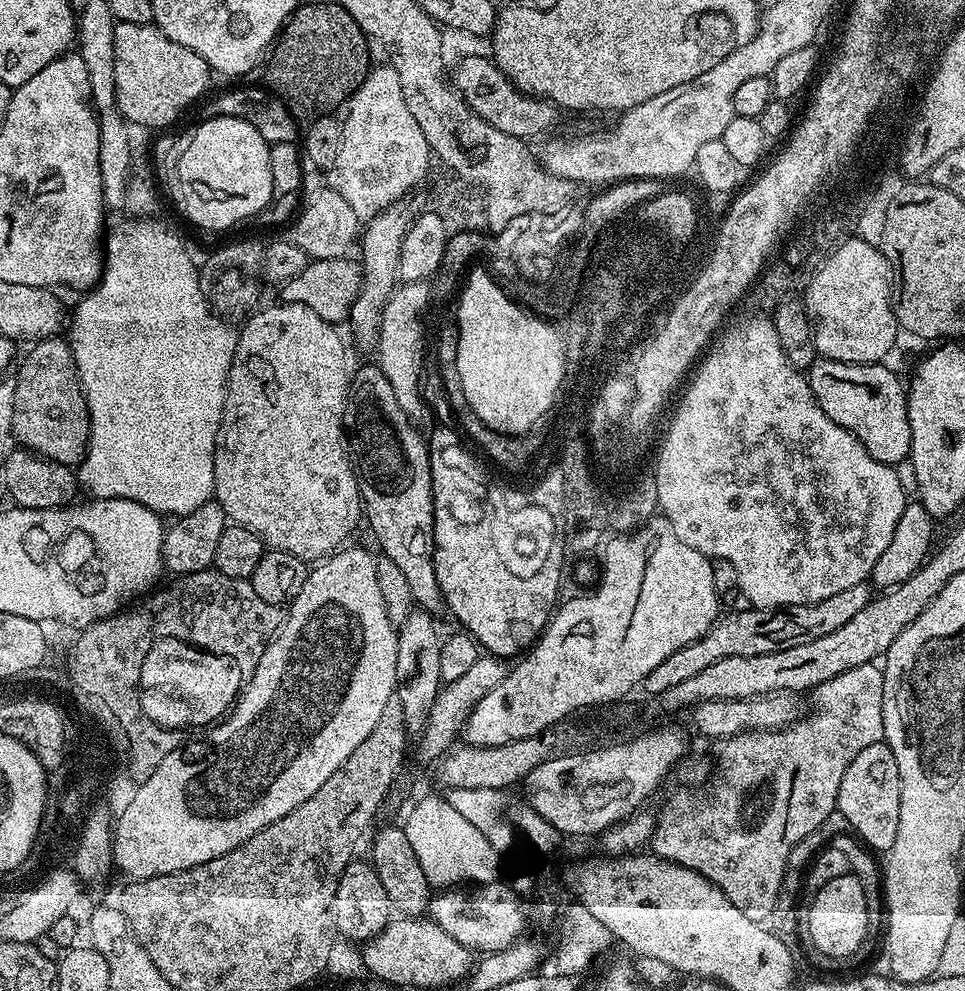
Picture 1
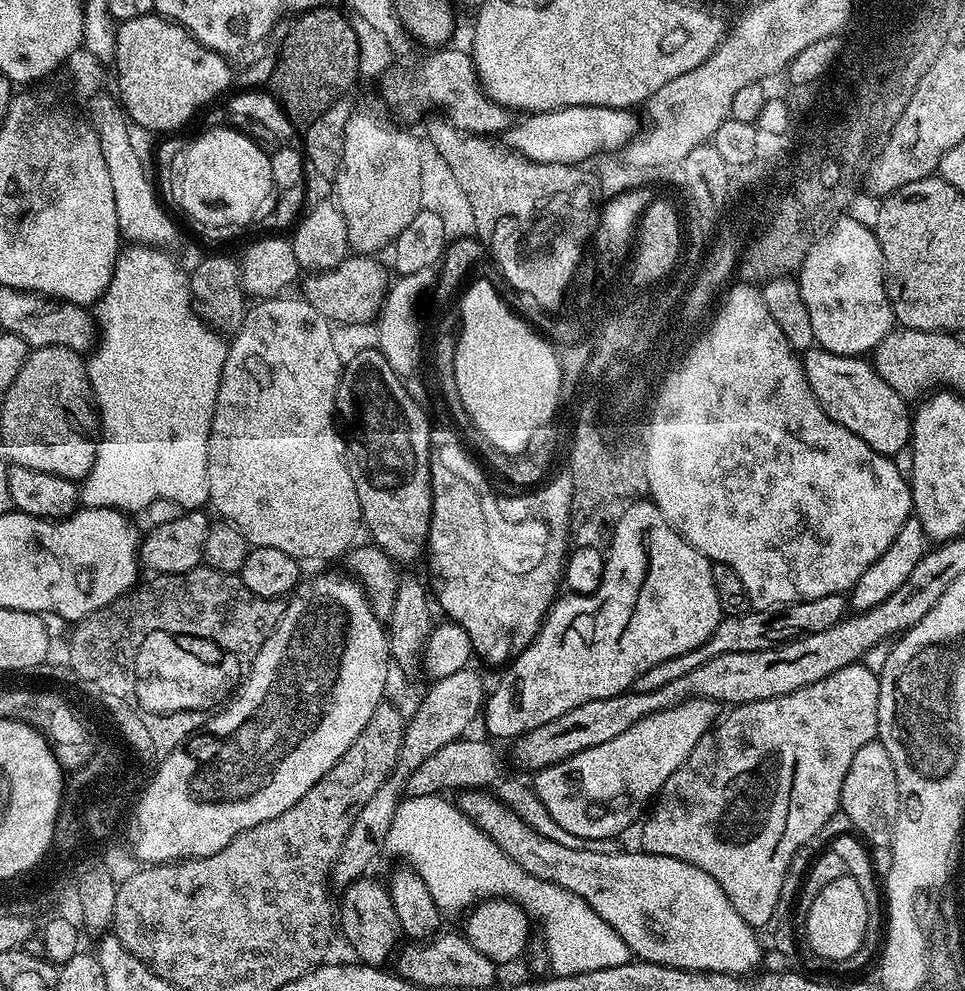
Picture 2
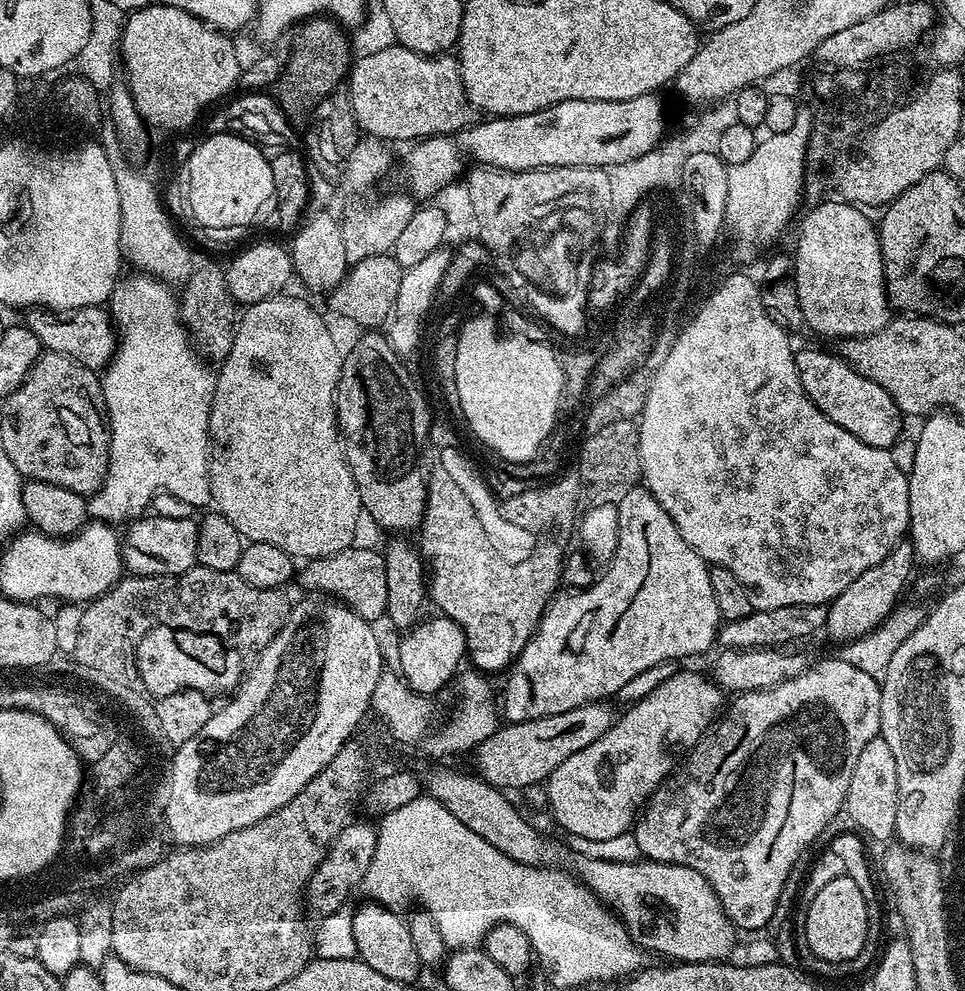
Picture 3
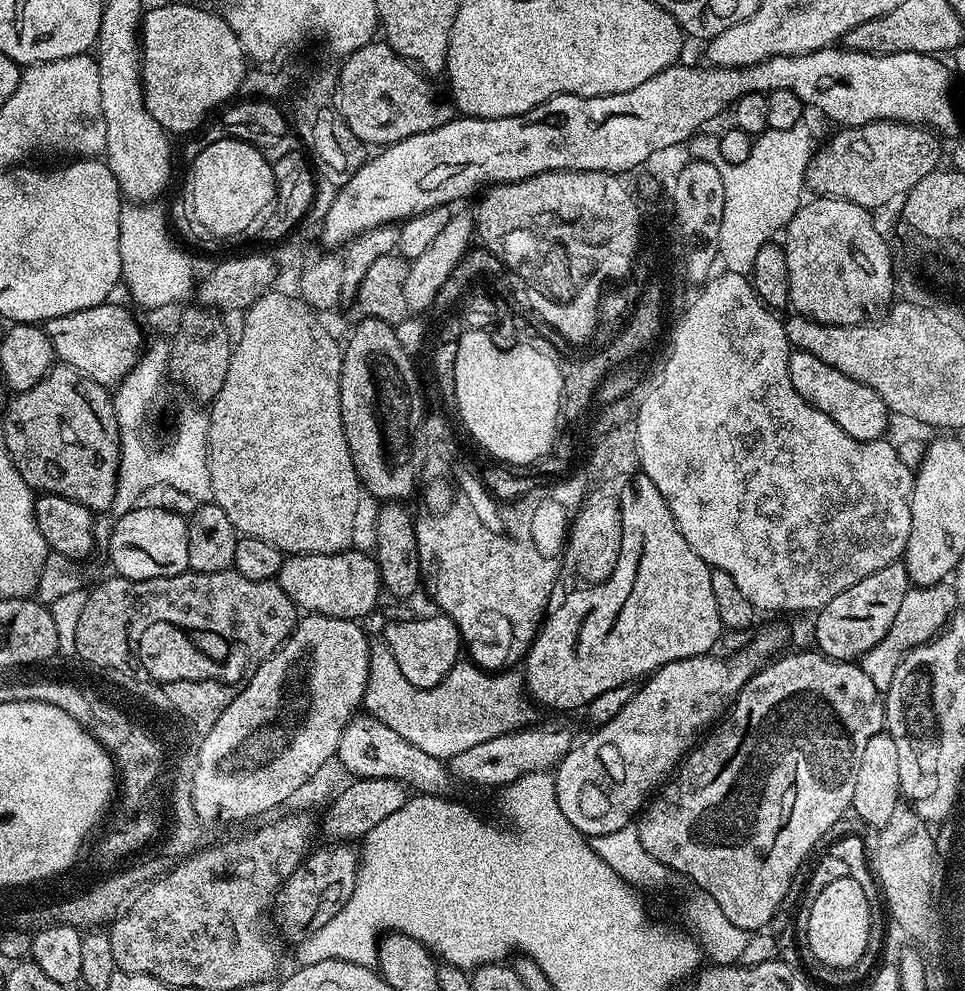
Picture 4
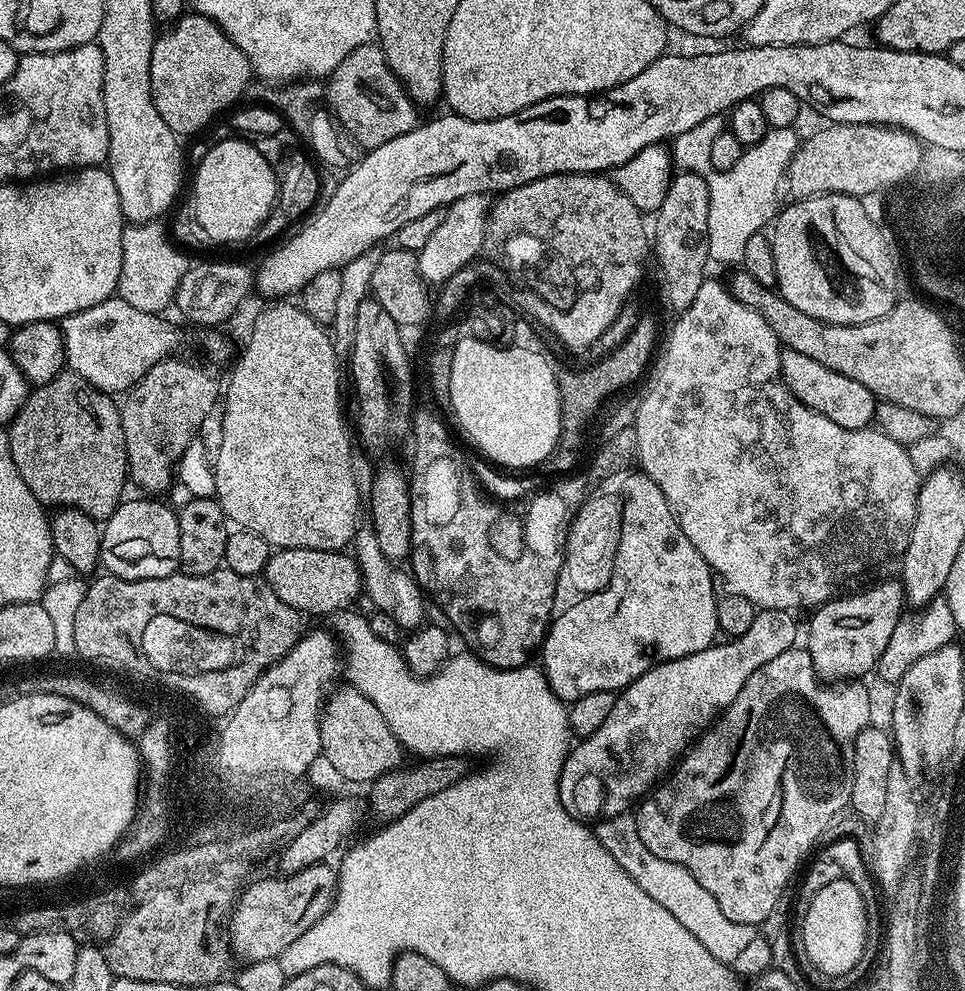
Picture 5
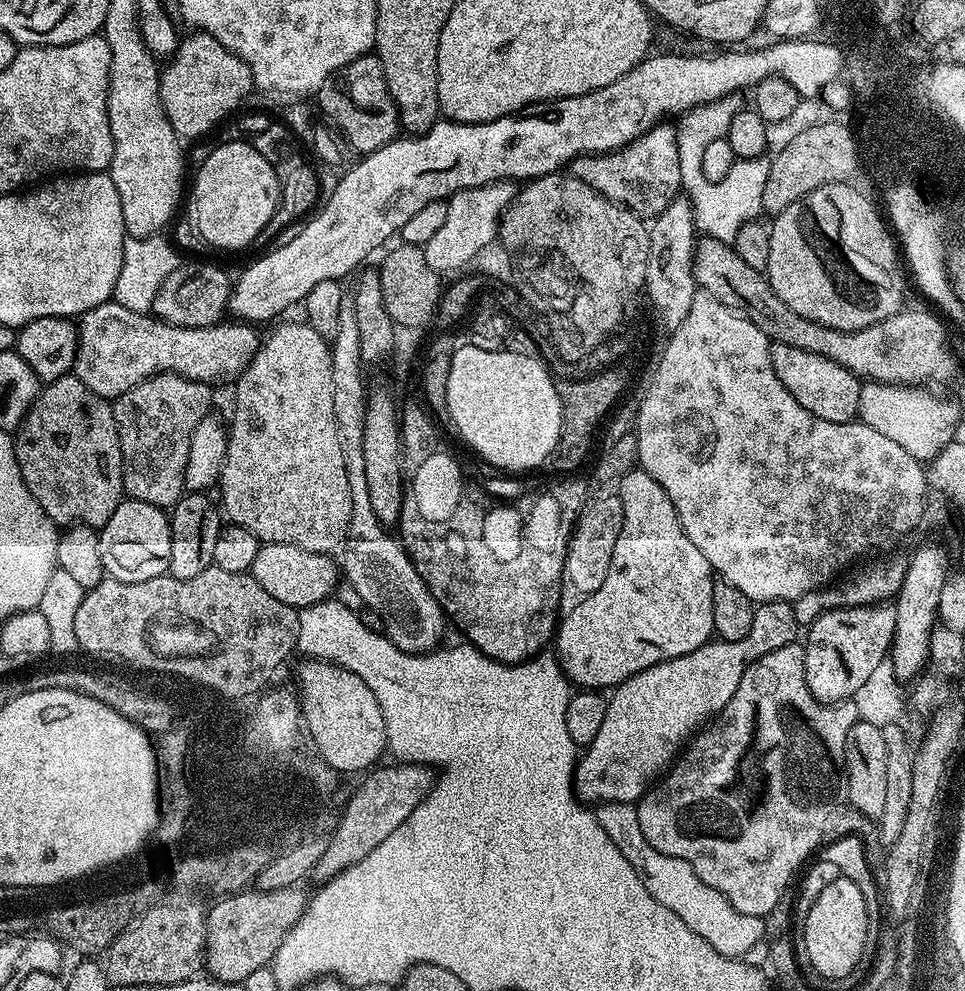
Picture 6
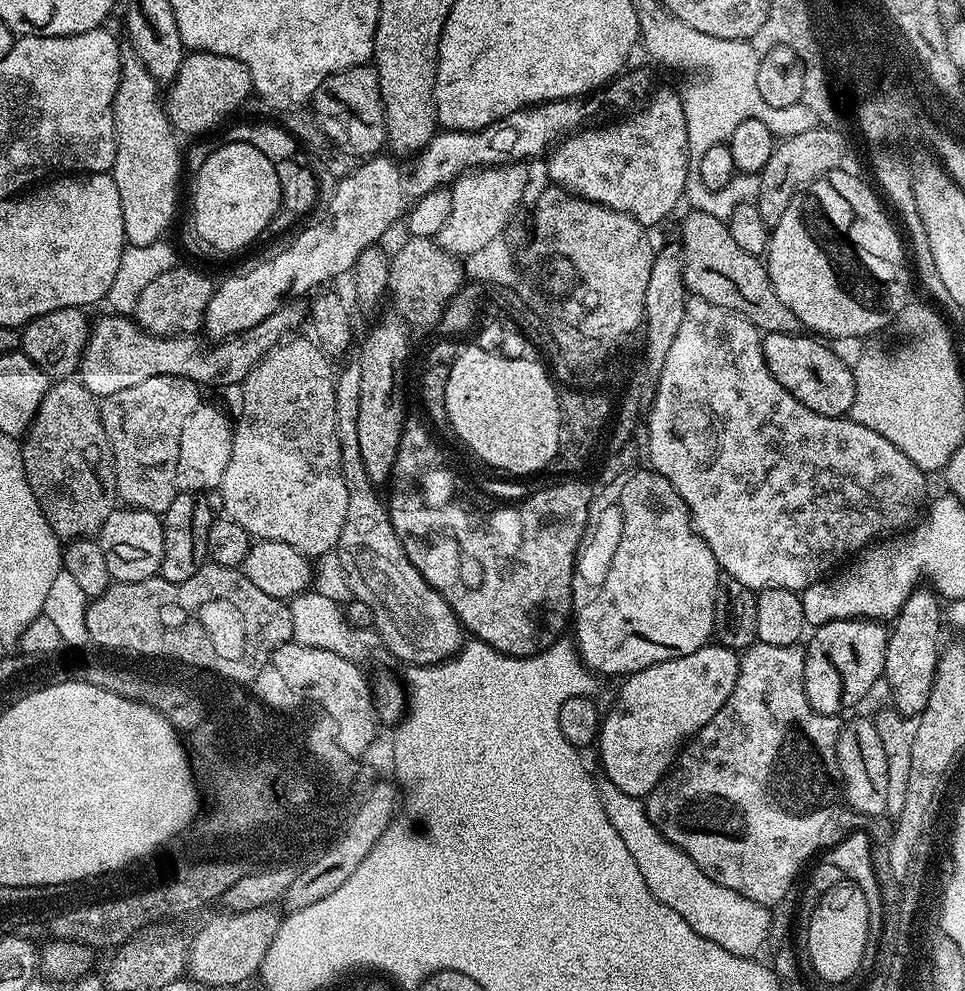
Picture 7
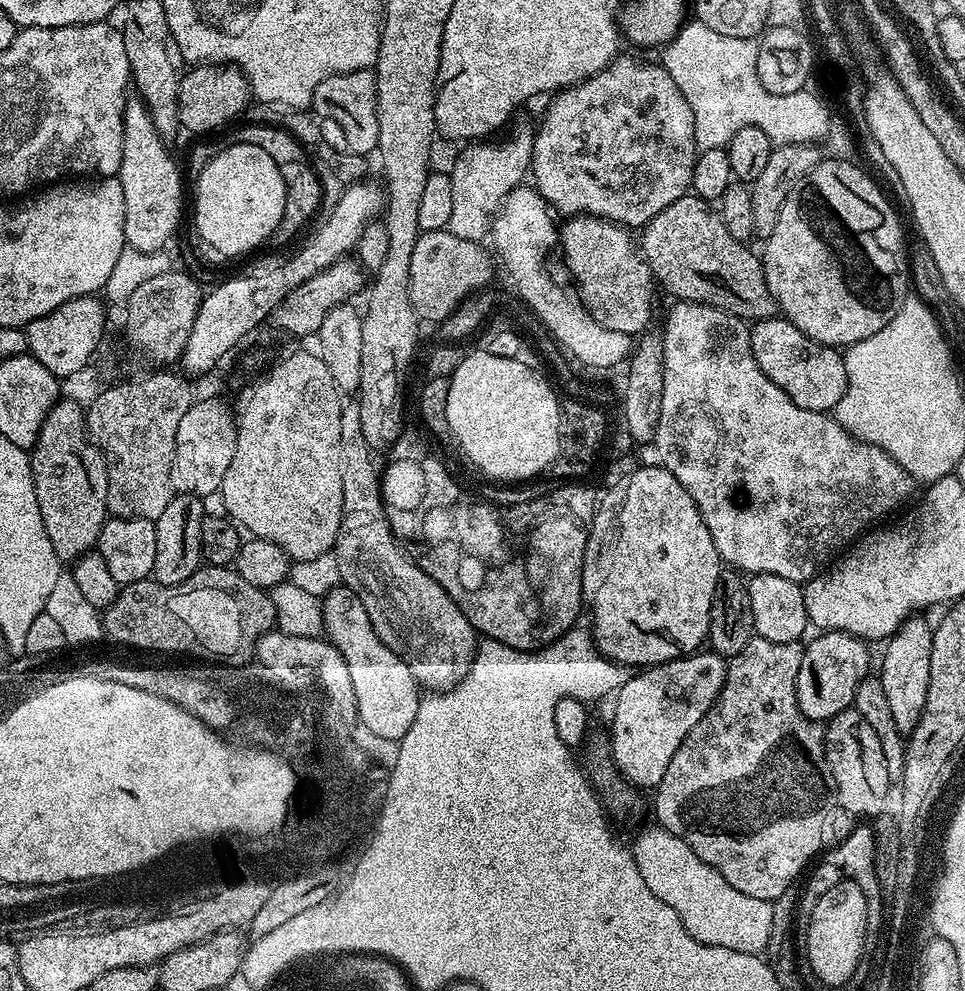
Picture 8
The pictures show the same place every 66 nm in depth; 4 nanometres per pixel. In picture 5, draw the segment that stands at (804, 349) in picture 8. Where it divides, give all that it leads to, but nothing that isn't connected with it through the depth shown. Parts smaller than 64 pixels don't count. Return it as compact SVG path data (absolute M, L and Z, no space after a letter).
M798 350L781 351L780 365L782 378L790 394L794 394L798 402L810 406L810 410L818 414L826 414L830 422L838 422L838 426L846 426L846 430L858 430L869 427L876 420L878 407L876 395L866 390L866 386L854 382L854 378L846 378L846 374L838 374L838 370L829 370L826 366L798 354Z

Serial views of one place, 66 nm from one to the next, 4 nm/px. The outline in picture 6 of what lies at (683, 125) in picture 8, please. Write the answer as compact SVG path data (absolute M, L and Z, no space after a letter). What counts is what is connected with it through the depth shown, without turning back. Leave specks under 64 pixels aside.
M668 122L656 124L634 142L613 152L594 156L579 156L570 165L571 175L586 186L598 190L606 198L626 206L641 218L655 218L675 196L681 195L682 181L678 166L678 142L676 128Z

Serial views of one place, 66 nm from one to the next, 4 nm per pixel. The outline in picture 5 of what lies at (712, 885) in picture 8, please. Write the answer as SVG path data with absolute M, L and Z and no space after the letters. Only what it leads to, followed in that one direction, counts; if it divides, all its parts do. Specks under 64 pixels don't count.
M625 814L613 816L611 820L601 820L594 831L598 842L602 842L602 846L606 846L606 850L614 856L614 862L618 862L618 866L622 866L622 870L626 870L626 874L630 874L630 878L634 878L634 882L638 882L638 886L642 886L642 890L654 898L654 902L670 910L670 914L674 914L674 918L678 918L678 922L682 922L682 926L686 926L686 930L690 930L690 934L694 934L694 938L698 938L698 942L702 942L702 946L706 946L714 958L729 966L735 965L735 960L758 936L753 925L730 922L730 918L722 914L718 902L714 902L714 894L698 886L694 874L690 874L686 866L678 866L674 862L666 862L666 858L658 858L658 854L650 854L650 850L642 846L642 838L638 838L635 815Z

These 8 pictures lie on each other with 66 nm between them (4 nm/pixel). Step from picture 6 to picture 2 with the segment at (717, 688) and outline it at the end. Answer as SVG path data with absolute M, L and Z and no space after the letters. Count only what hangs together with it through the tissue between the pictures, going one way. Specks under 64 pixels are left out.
M696 696L673 708L658 710L634 722L630 730L622 730L618 738L602 742L602 746L590 746L590 750L582 750L554 766L539 769L535 773L536 797L540 799L550 818L558 822L558 826L562 826L562 830L583 840L612 840L619 832L626 831L636 819L641 819L646 805L659 793L666 778L670 778L670 774L674 774L674 770L678 770L686 762L686 758L690 758L690 750L694 750L694 746L698 746L702 737L717 723L716 708L718 709L717 701Z

